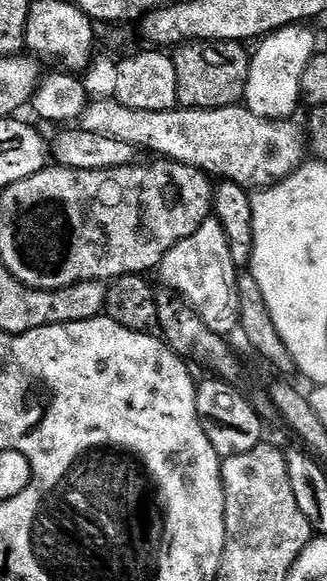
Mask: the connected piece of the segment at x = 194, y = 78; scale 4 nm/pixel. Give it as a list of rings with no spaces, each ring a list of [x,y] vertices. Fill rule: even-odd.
[[[190,41],[175,53],[182,106],[190,109],[222,109],[238,104],[249,85],[251,53],[239,41]]]

